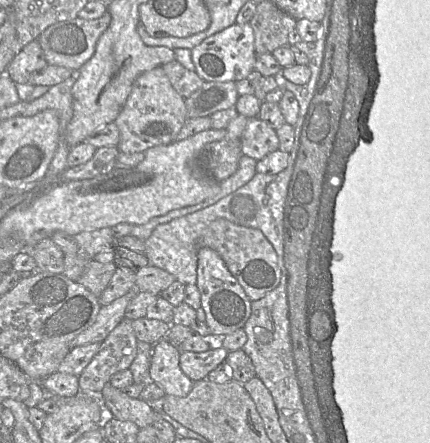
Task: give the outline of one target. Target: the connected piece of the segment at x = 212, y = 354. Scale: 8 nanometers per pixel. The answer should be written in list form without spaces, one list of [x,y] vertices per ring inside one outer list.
[[[211,338],[211,348],[204,352],[185,351],[180,353],[180,368],[193,382],[207,378],[209,372],[224,363],[229,351]]]

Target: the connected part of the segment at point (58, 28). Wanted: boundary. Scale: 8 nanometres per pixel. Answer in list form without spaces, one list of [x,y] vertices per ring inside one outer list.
[[[107,10],[97,19],[76,17],[49,26],[38,37],[47,64],[77,72],[93,56],[97,41],[111,19]]]

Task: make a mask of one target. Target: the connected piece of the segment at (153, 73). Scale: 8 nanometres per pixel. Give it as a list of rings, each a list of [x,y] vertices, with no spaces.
[[[161,66],[142,73],[134,82],[125,105],[115,119],[120,131],[118,148],[123,153],[145,152],[148,148],[177,140],[188,119],[185,98],[172,86]]]

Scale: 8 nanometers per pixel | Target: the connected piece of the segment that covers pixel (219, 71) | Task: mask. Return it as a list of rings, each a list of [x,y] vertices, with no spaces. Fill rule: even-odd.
[[[250,23],[233,24],[209,36],[191,49],[196,73],[205,82],[240,81],[250,78],[255,71],[255,36]]]

